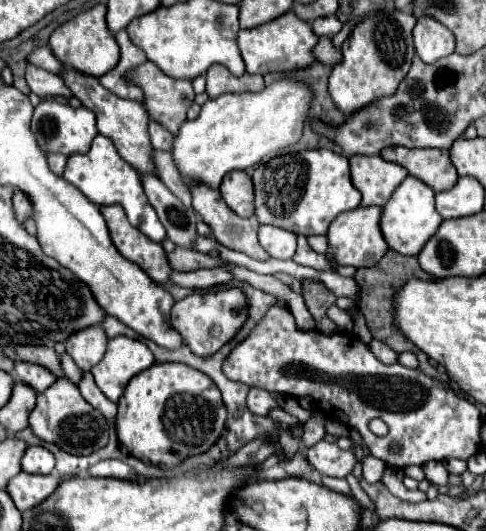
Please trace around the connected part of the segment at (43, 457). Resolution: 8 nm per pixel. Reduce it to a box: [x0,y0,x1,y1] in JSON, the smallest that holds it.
[22,447,54,475]

